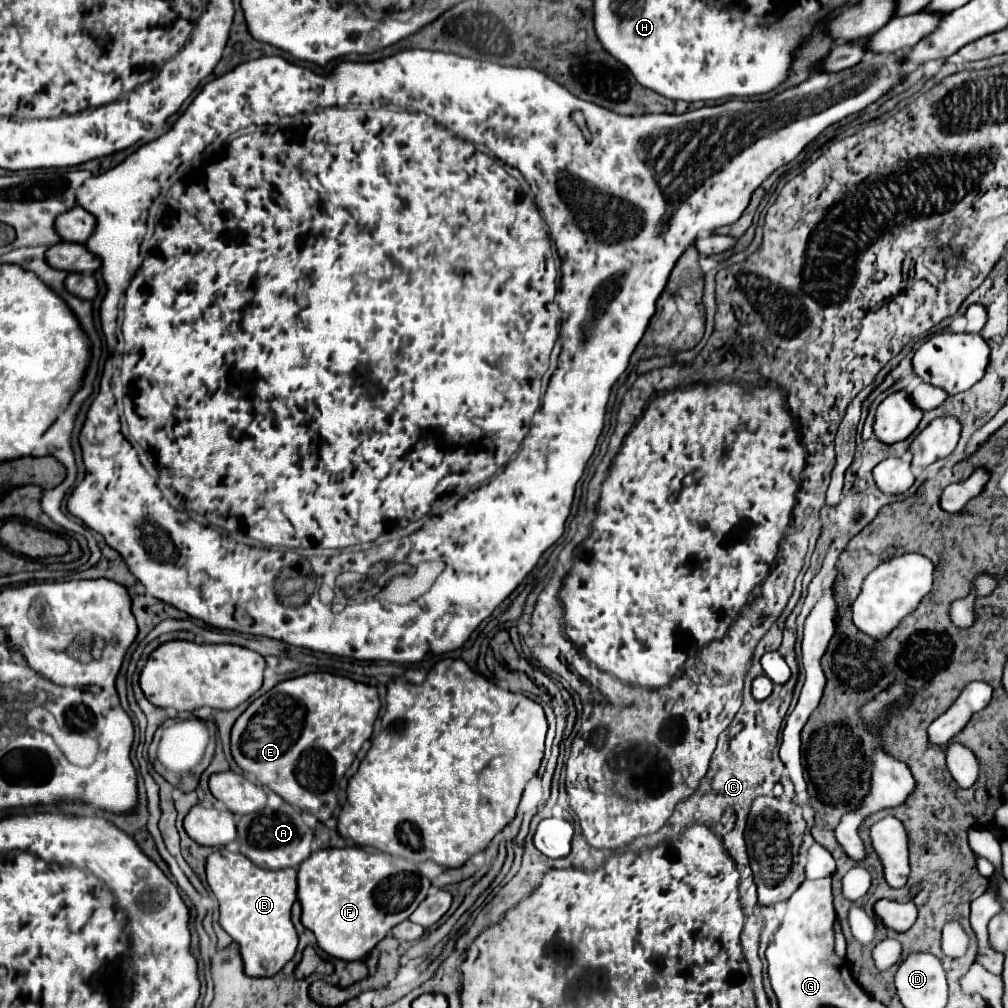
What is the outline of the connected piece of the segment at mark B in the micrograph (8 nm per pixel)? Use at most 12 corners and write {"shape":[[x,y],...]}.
{"shape":[[217,849],[207,883],[245,973],[297,951],[297,871]]}

